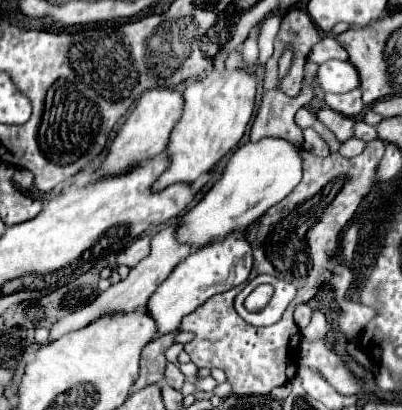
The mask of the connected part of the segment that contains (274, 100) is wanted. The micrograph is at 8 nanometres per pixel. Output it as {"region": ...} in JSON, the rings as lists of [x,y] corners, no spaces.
{"region":[[[307,59],[305,71],[305,87],[297,97],[285,95],[279,87],[263,93],[259,113],[251,127],[253,141],[259,141],[261,137],[283,137],[295,145],[301,145],[303,133],[295,123],[295,113],[313,99],[313,79],[317,75],[317,65]]]}

